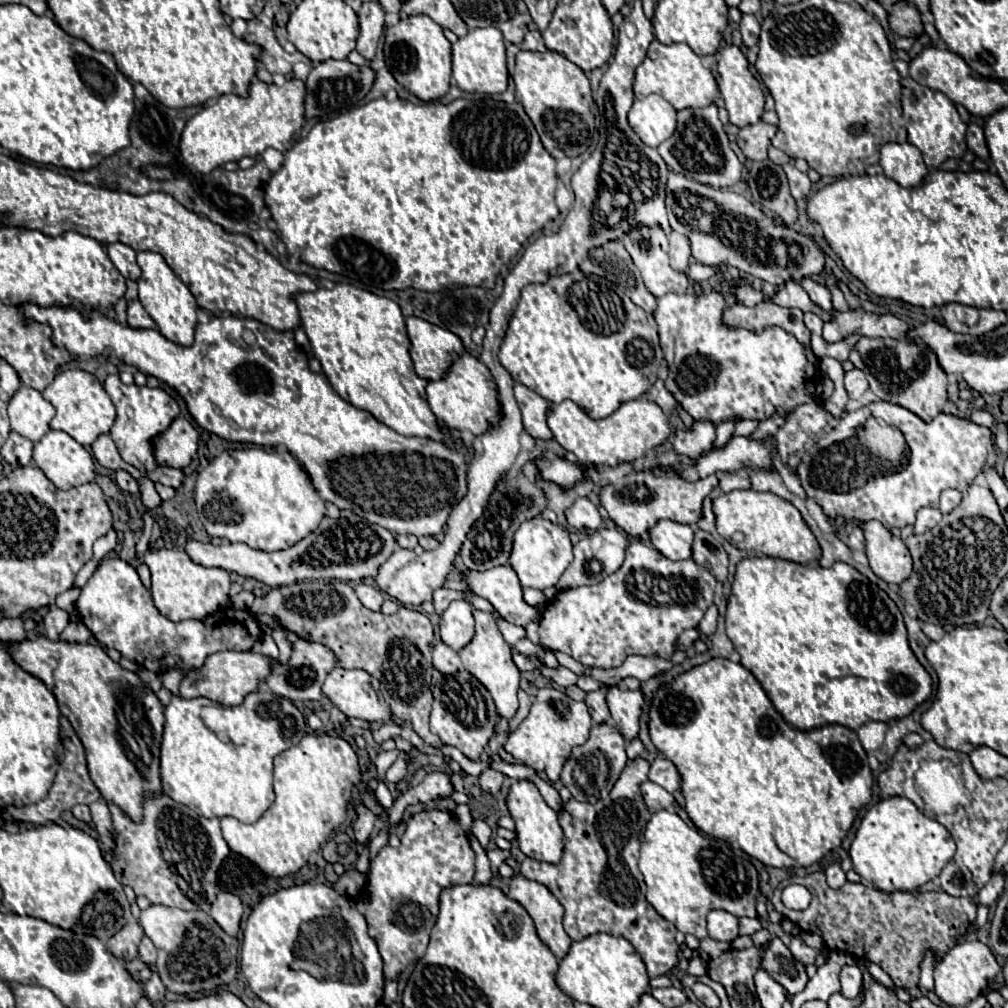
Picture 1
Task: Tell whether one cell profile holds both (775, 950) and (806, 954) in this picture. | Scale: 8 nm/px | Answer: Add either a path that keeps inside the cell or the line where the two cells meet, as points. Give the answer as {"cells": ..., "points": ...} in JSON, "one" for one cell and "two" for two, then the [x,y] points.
{"cells":"two","points":[[788,945],[791,954],[793,954],[793,956],[797,960],[799,960],[799,962],[802,962],[804,965],[806,965]]}

